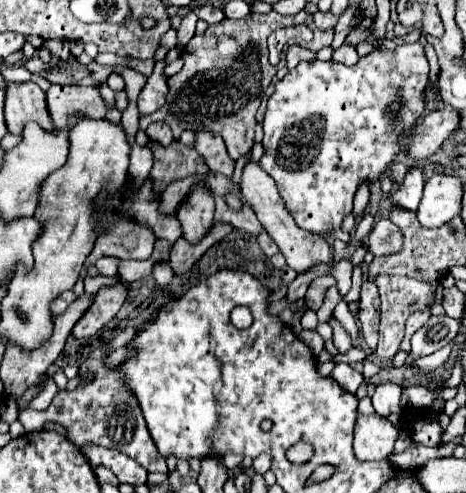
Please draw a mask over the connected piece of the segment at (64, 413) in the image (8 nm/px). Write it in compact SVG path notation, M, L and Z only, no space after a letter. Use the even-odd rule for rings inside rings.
M103 343L79 367L79 377L87 379L87 375L91 373L93 375L91 381L81 381L75 391L65 391L63 395L57 393L51 407L45 411L35 411L29 407L23 409L19 413L19 421L23 423L27 433L41 431L47 421L59 423L67 431L67 439L71 439L71 443L75 443L77 447L95 443L107 449L117 449L121 453L127 453L147 471L167 473L167 463L163 455L159 455L147 431L143 413L139 411L139 401L135 399L135 395L131 395L131 391L127 391L127 387L123 387L123 379L119 379L119 365L105 369L103 363L107 363L107 357L109 357L109 343Z

